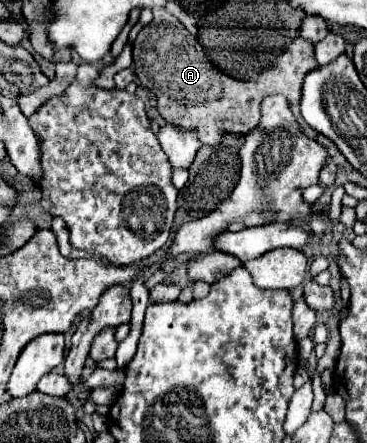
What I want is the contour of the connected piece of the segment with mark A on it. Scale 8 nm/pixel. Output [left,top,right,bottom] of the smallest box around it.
[133,24,317,144]

